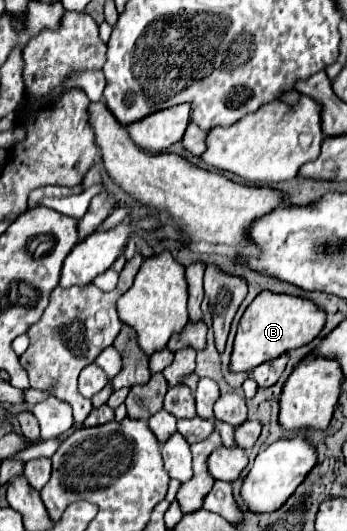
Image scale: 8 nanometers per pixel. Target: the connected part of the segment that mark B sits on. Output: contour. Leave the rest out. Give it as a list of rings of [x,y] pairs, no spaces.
[[[262,291],[248,305],[248,309],[244,311],[244,315],[240,319],[230,369],[232,371],[252,371],[254,367],[258,367],[266,361],[274,361],[280,355],[292,351],[292,349],[298,349],[298,347],[310,343],[314,337],[318,337],[324,323],[326,323],[324,309],[314,307],[314,303],[310,299]]]

